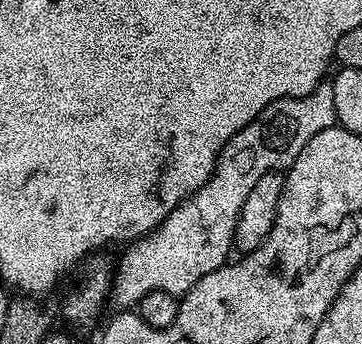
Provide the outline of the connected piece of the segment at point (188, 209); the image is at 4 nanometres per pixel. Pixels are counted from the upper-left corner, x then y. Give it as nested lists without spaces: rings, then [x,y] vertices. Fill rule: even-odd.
[[[323,80],[307,96],[280,98],[223,148],[213,166],[213,175],[194,194],[182,200],[149,234],[128,247],[125,259],[111,280],[111,302],[117,308],[133,308],[147,292],[171,292],[183,296],[207,272],[215,272],[230,261],[233,233],[243,204],[264,174],[281,172],[303,152],[307,140],[323,128],[338,125],[333,83]]]

